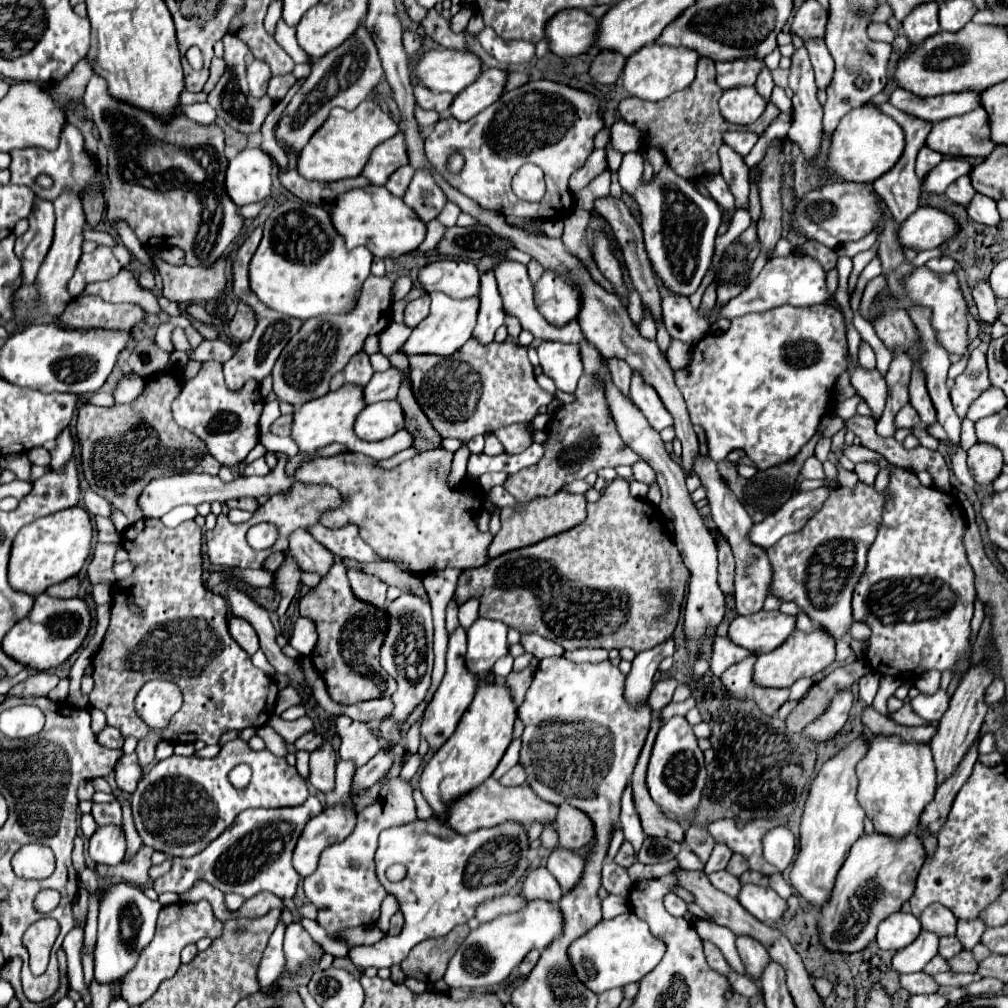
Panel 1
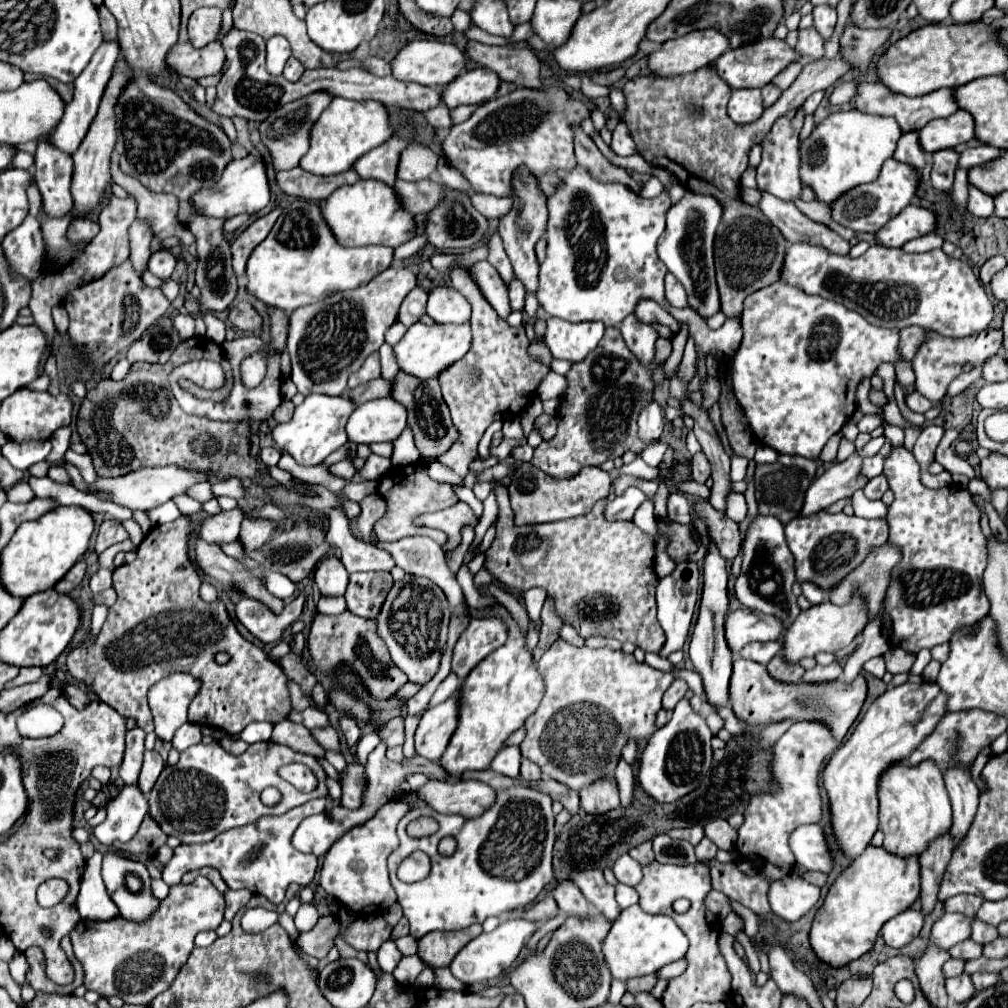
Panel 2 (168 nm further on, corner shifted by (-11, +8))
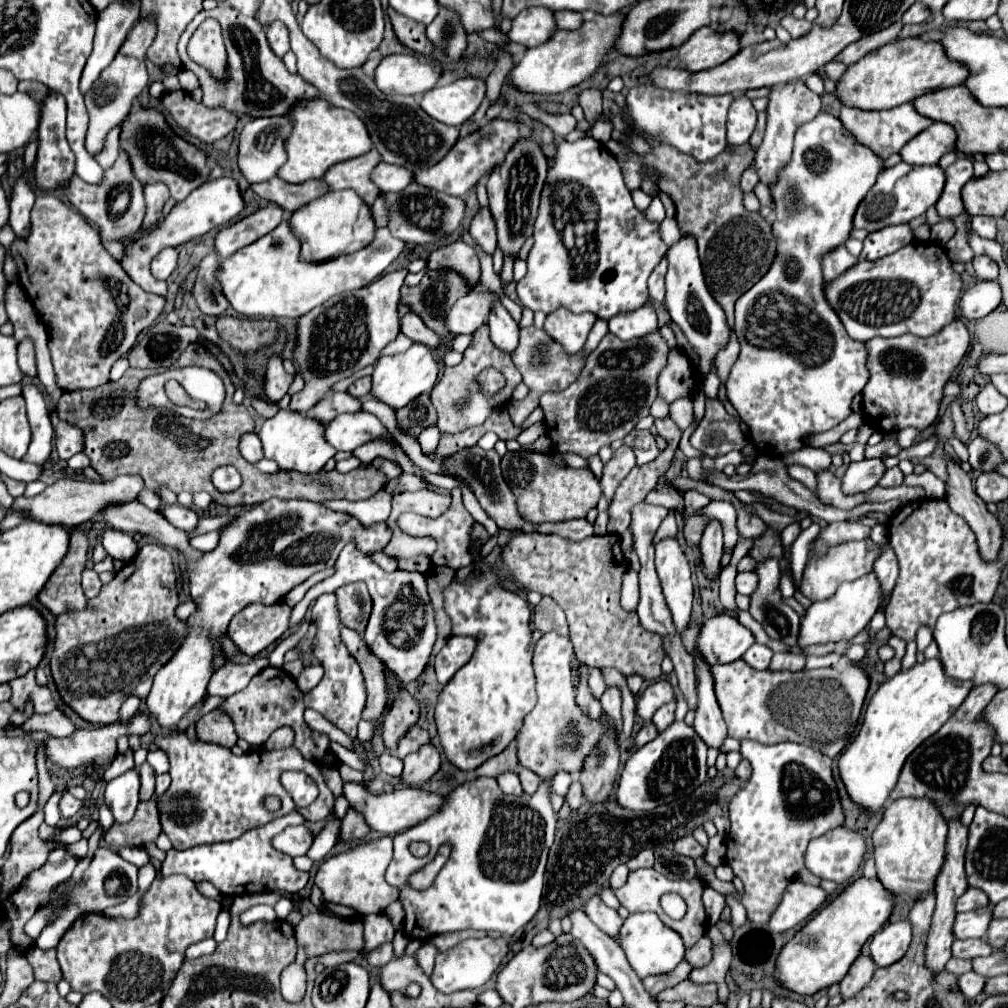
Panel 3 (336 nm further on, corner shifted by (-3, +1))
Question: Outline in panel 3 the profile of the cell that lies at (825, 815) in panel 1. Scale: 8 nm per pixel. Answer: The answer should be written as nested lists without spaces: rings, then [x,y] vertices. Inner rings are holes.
[[[931,658],[921,664],[917,662],[883,682],[867,706],[859,734],[839,756],[841,780],[847,786],[851,800],[873,812],[881,810],[889,792],[897,784],[907,756],[957,712],[969,692],[971,684],[967,684],[967,680],[961,682],[945,676],[939,658]]]

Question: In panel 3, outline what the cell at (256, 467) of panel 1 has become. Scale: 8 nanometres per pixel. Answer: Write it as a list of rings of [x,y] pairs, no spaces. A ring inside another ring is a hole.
[[[249,432],[249,434],[243,434],[241,436],[241,442],[239,442],[239,450],[241,450],[241,456],[255,464],[263,458],[263,448],[261,448],[261,440],[255,432]]]

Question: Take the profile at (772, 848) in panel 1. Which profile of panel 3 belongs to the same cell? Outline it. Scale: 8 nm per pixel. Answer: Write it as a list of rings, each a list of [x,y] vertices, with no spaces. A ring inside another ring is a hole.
[[[841,826],[811,840],[805,854],[805,866],[823,880],[845,884],[857,874],[865,852],[865,838],[859,832]]]

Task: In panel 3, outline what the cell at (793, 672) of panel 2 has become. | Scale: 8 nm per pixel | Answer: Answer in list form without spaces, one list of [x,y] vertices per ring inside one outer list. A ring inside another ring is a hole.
[[[775,652],[769,670],[803,670],[805,668],[805,654],[801,652]]]

